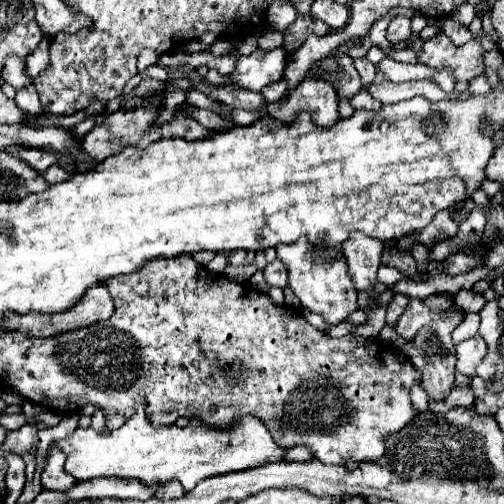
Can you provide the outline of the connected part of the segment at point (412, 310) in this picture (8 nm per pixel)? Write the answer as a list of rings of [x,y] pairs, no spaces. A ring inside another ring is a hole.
[[[412,298],[410,304],[408,304],[408,308],[406,308],[406,312],[400,316],[400,322],[396,324],[396,332],[398,332],[400,336],[404,336],[406,340],[412,340],[414,334],[416,334],[422,326],[426,326],[430,320],[434,320],[438,314],[442,314],[442,312],[430,310],[430,308],[424,304],[424,300]]]

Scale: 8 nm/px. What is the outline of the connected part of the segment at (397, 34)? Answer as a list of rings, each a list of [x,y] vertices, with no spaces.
[[[396,16],[388,26],[388,40],[392,44],[408,40],[410,34],[412,34],[412,28],[410,28],[410,18],[408,16]]]

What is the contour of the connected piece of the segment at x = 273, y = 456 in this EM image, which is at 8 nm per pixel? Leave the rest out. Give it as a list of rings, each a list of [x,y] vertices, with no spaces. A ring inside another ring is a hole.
[[[138,410],[126,424],[110,434],[100,434],[94,428],[78,428],[70,438],[56,442],[66,452],[66,472],[76,480],[92,480],[102,476],[138,478],[144,484],[164,484],[178,480],[186,492],[194,490],[196,484],[210,476],[240,472],[284,460],[286,450],[276,444],[268,428],[254,416],[242,416],[228,428],[200,426],[154,426],[148,422],[144,410]]]

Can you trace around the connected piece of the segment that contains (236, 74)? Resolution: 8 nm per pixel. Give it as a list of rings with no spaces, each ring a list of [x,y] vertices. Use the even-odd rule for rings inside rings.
[[[276,48],[272,52],[256,50],[250,56],[238,54],[236,70],[232,72],[232,82],[236,86],[244,86],[254,92],[260,92],[264,86],[278,82],[282,78],[284,66],[286,66],[284,48]]]

